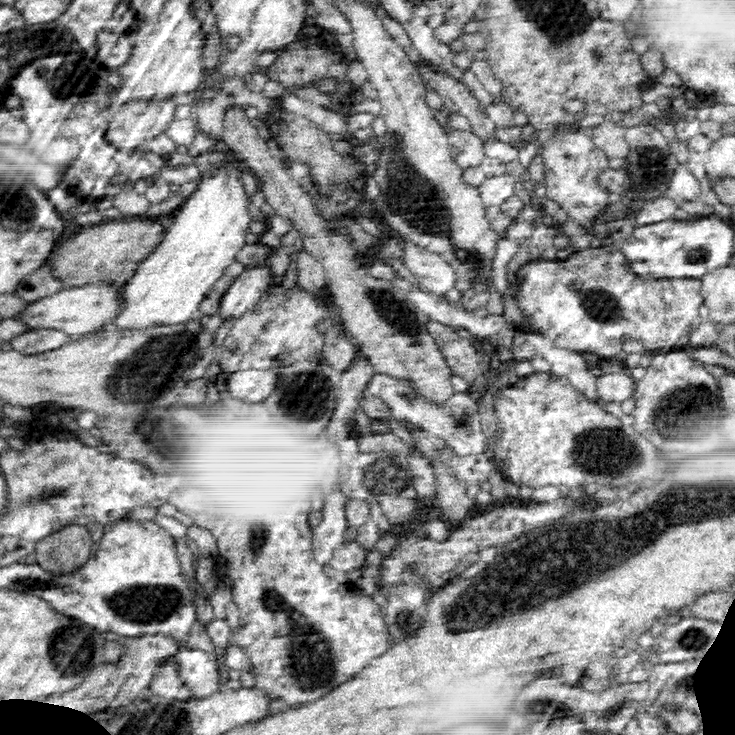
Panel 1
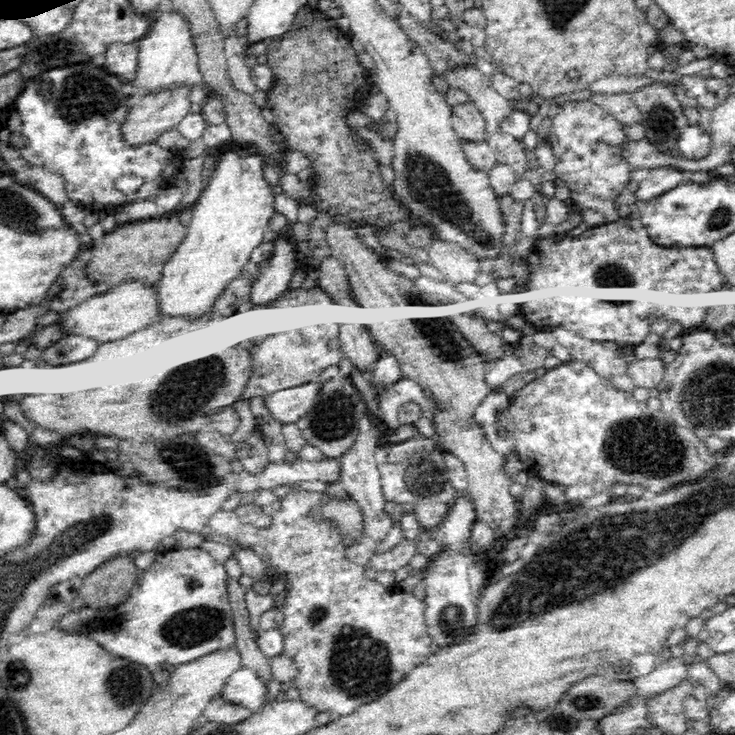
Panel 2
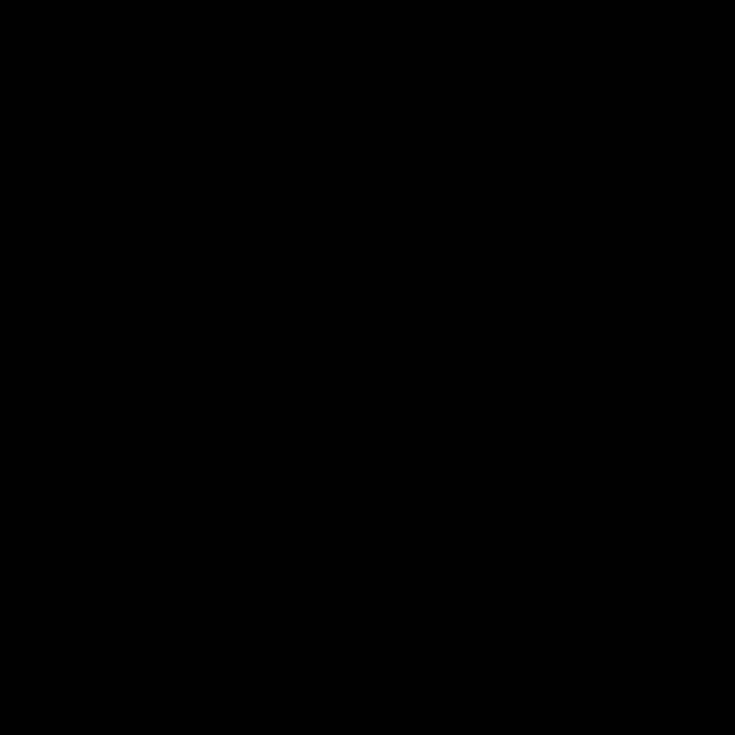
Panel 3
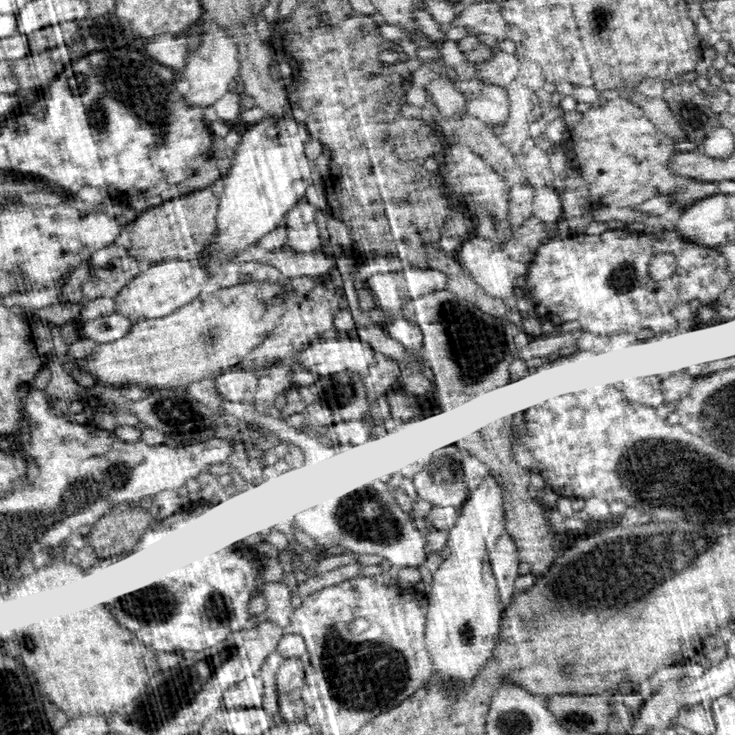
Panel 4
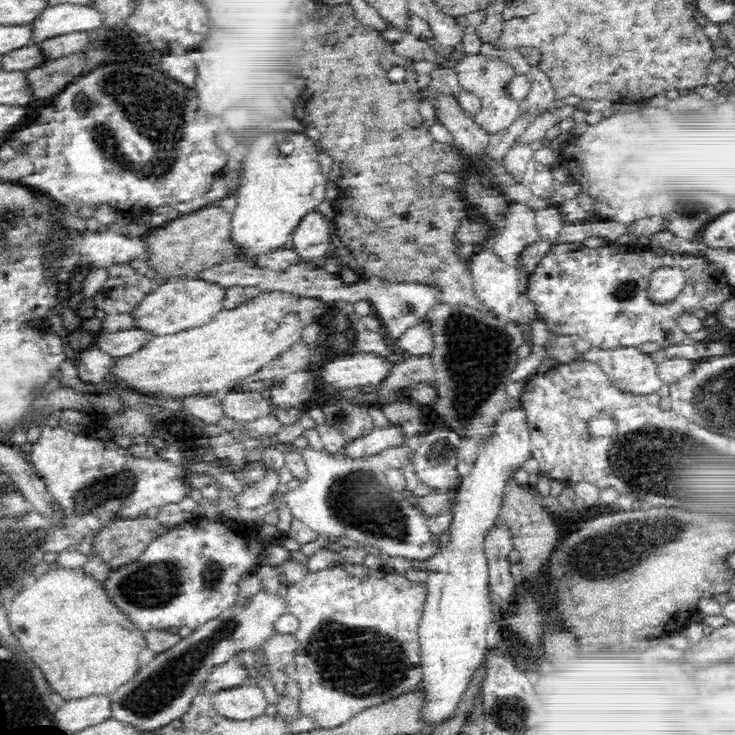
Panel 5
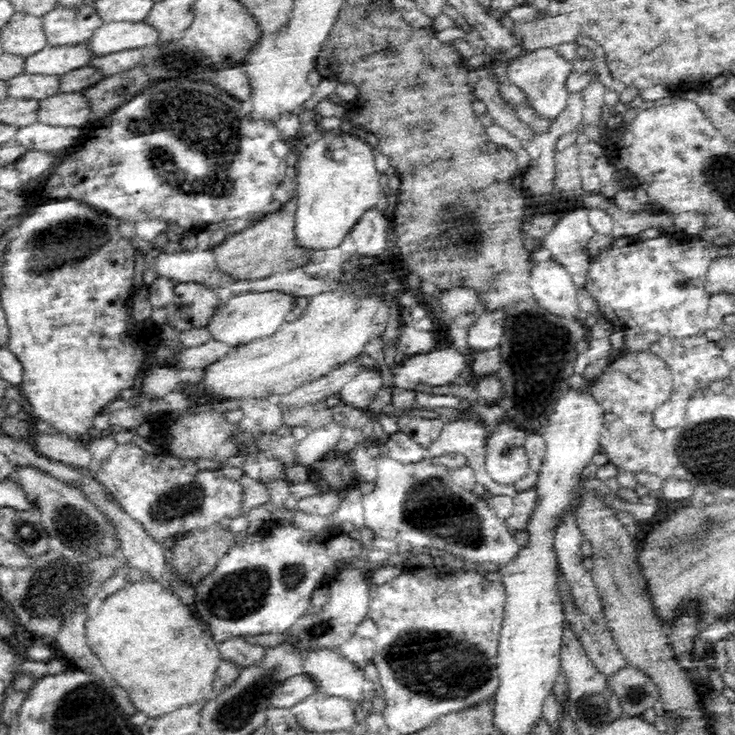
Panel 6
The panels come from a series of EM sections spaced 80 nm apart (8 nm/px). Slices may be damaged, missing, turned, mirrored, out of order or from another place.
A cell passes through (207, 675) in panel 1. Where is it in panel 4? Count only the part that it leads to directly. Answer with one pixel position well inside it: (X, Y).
(251, 693)

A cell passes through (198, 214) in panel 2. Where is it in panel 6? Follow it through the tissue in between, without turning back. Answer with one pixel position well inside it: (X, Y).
(337, 180)

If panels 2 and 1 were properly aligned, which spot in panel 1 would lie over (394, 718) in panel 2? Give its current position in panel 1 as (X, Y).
(339, 716)

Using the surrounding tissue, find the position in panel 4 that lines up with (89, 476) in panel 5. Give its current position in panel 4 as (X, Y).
(84, 464)

